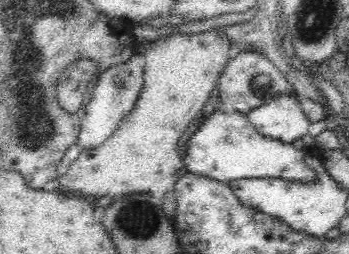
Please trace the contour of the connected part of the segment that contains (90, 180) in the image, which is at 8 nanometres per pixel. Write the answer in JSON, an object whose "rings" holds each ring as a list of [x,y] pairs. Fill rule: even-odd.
{"rings":[[[219,29],[192,35],[172,34],[155,40],[146,51],[144,85],[135,109],[99,147],[83,150],[53,186],[68,194],[80,191],[80,196],[93,201],[105,195],[151,194],[162,201],[165,215],[172,220],[176,207],[174,185],[187,172],[177,143],[217,87],[232,46],[235,45]]]}

